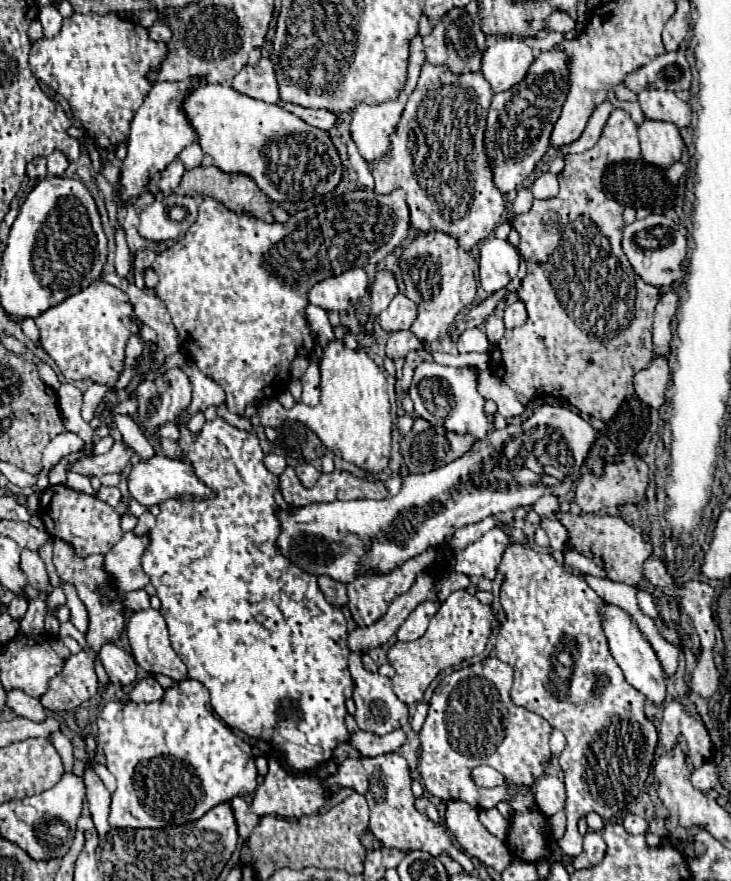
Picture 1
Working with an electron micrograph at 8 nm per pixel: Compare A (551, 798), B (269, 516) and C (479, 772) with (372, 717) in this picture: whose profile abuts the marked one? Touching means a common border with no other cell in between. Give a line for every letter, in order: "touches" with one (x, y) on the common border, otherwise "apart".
A: apart
B: touches (351, 675)
C: apart

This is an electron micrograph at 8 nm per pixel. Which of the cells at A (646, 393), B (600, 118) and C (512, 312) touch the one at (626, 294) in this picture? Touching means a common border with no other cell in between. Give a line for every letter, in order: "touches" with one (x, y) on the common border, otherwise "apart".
A: touches (638, 372)
B: touches (597, 141)
C: touches (526, 315)

